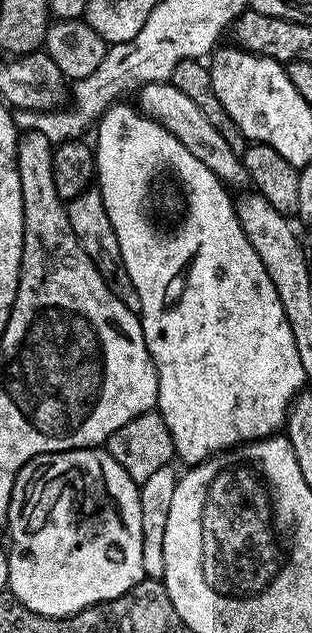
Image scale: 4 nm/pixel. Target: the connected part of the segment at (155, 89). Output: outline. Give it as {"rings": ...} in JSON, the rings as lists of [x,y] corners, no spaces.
{"rings":[[[165,81],[145,83],[139,91],[139,110],[149,119],[161,123],[170,133],[174,133],[174,137],[178,137],[178,141],[182,141],[182,145],[186,145],[186,149],[190,149],[190,153],[194,153],[194,157],[198,157],[198,161],[206,165],[206,169],[213,171],[229,188],[235,189],[248,183],[243,158],[236,155],[234,149],[230,149],[230,145],[226,145],[226,139],[222,137],[222,133],[218,133],[218,129],[210,125],[210,121],[198,110],[198,105],[194,105],[194,101],[190,101],[190,97],[182,93],[182,89],[175,87],[171,81]]]}

